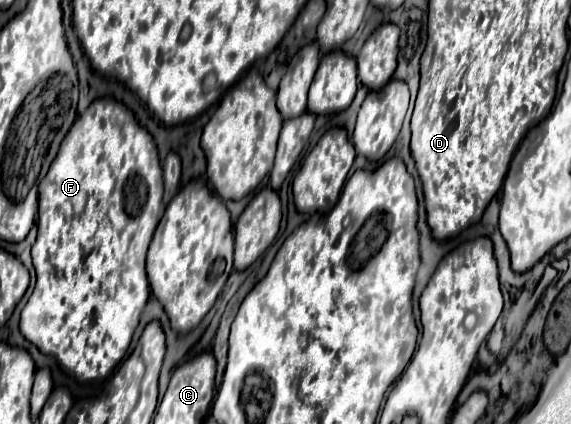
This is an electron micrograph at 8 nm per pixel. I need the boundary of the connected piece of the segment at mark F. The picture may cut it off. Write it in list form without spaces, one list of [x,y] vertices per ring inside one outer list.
[[[106,96],[106,98],[96,98],[78,118],[76,124],[72,124],[68,136],[64,138],[64,144],[60,144],[58,154],[54,158],[54,162],[50,164],[48,174],[44,176],[44,180],[38,184],[38,200],[42,198],[42,214],[38,210],[38,238],[32,246],[32,262],[36,268],[36,286],[34,292],[30,296],[30,300],[26,302],[22,316],[20,316],[20,332],[40,348],[42,354],[50,354],[54,358],[58,358],[58,362],[62,362],[62,366],[66,370],[70,370],[74,376],[78,376],[80,380],[96,380],[96,378],[106,378],[114,366],[124,358],[132,334],[138,326],[140,314],[144,310],[144,304],[150,296],[150,286],[148,286],[148,278],[144,272],[144,260],[146,260],[146,250],[148,244],[152,240],[154,228],[162,216],[162,168],[160,168],[160,160],[158,160],[158,152],[154,146],[152,136],[148,134],[148,130],[144,126],[140,126],[134,118],[134,114],[118,100]]]

